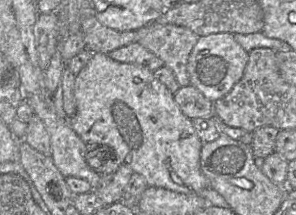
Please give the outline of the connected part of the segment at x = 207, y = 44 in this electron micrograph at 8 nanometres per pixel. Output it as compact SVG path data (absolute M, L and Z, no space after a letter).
M215 33L198 38L187 62L190 84L208 100L216 102L227 95L242 78L249 53L235 40L232 33Z

